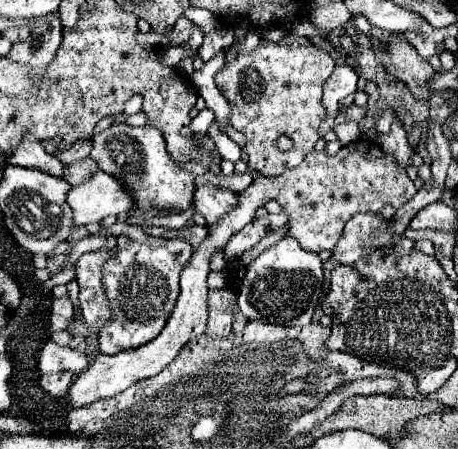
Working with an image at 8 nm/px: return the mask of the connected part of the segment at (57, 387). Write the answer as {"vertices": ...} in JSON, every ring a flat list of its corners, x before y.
{"vertices":[[61,371,61,373,51,373,41,377,41,387,47,391,51,397,63,397,71,385,73,373,71,371]]}

